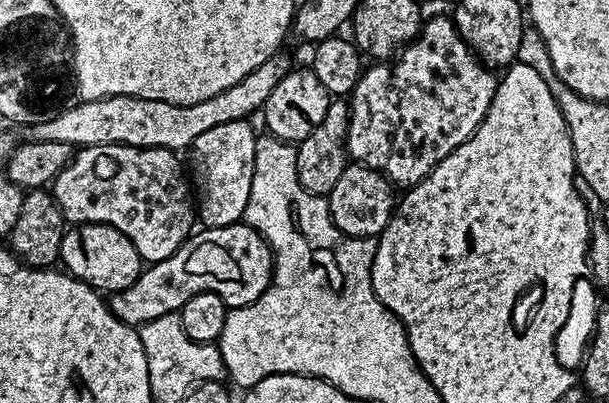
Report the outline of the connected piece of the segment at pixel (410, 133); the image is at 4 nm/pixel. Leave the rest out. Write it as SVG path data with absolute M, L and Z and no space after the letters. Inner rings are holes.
M427 17L418 37L405 43L393 61L389 64L374 64L371 70L370 67L363 69L362 78L348 102L350 127L346 148L349 157L355 163L385 174L391 183L398 185L399 182L402 188L409 187L425 178L440 160L449 158L453 150L472 137L476 128L490 114L492 96L497 87L495 71L458 35L453 17Z

